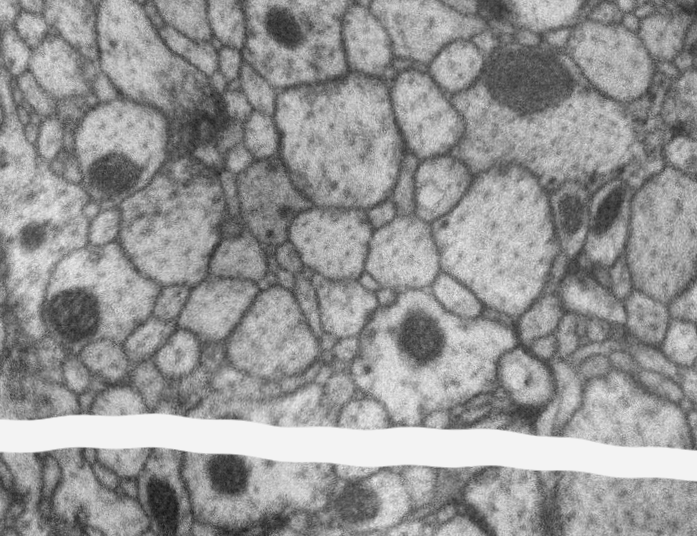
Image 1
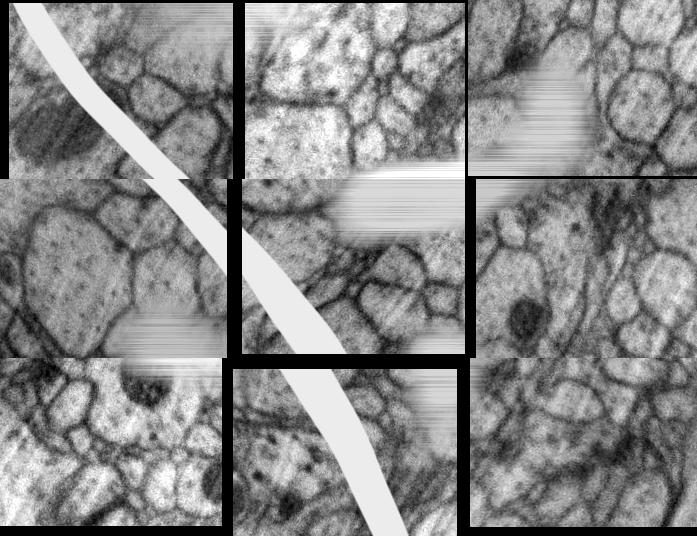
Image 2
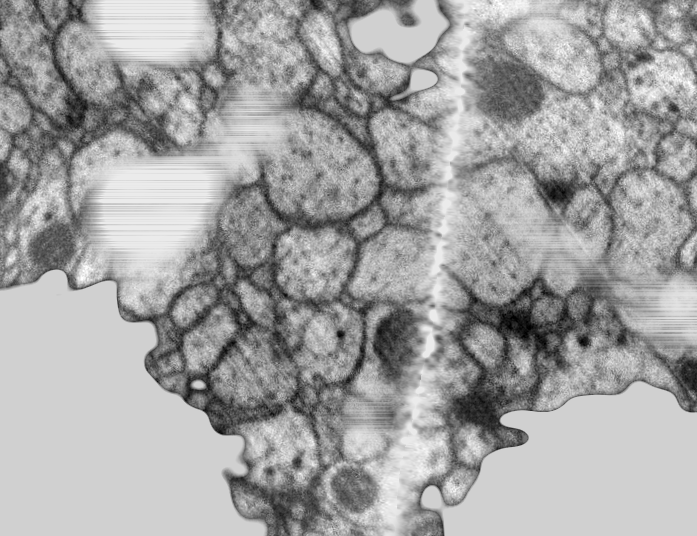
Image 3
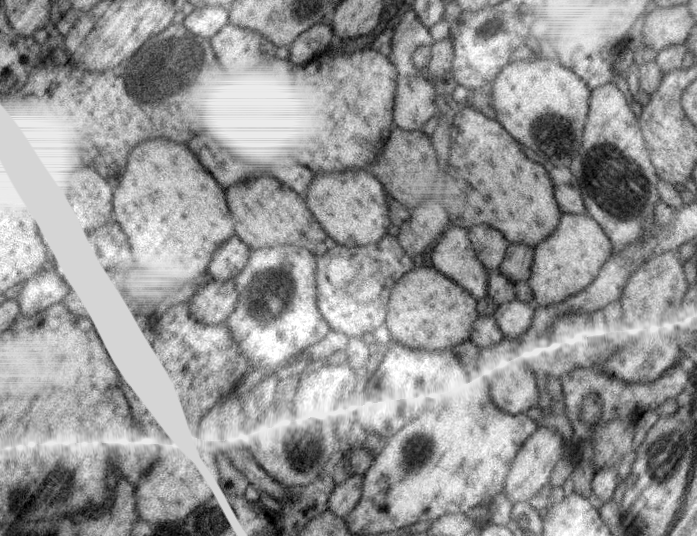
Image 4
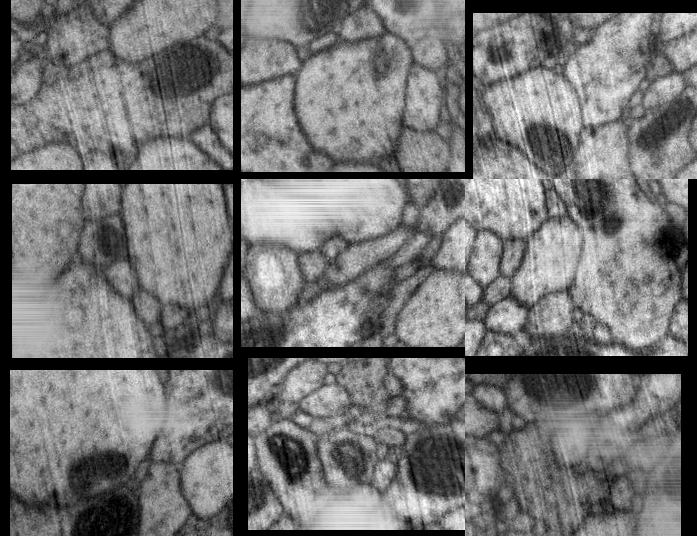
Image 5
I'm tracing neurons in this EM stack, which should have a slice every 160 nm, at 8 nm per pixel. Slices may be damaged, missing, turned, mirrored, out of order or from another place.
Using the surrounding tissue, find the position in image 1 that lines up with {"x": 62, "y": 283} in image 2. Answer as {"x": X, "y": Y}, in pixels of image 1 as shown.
{"x": 517, "y": 235}

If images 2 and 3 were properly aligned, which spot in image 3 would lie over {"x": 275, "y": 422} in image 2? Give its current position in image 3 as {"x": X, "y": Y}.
{"x": 281, "y": 416}

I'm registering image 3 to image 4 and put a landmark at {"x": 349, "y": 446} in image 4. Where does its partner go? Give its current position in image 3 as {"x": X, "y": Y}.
{"x": 308, "y": 494}

